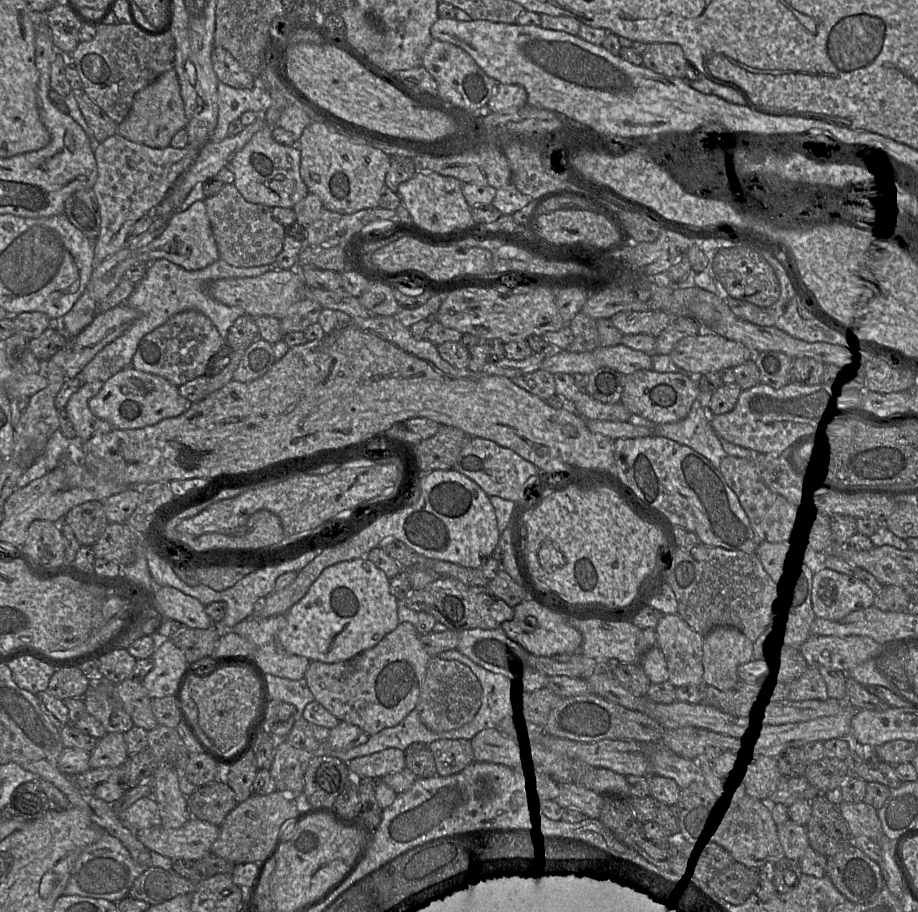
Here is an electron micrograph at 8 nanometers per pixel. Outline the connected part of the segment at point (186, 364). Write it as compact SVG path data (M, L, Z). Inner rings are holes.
M184 311L146 334L138 344L132 367L162 376L177 387L206 374L210 358L225 344L212 321L198 311Z

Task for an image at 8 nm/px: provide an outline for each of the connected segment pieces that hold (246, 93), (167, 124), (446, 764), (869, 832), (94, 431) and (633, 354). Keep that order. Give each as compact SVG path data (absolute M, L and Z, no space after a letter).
M218 80L218 117L211 135L212 142L221 142L228 137L228 127L246 111L264 114L271 106L270 93L262 84L252 89L235 89Z
M171 69L134 95L127 116L117 126L117 134L133 142L162 149L170 146L173 136L185 126L186 116L180 85L175 70Z
M441 739L430 743L429 748L439 776L456 774L475 761L471 740Z
M839 801L839 810L847 822L851 838L868 837L880 841L883 837L883 827L879 820L877 809L863 802L849 803Z
M100 380L83 383L66 406L76 435L83 443L94 436L109 433L114 428L107 421L96 417L89 408L91 398L99 393L103 384Z
M623 344L601 347L592 351L599 367L610 367L623 375L629 375L639 370L652 370L651 356L638 350L633 350Z

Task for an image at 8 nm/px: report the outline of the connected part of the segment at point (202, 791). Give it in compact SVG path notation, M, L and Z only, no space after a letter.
M215 779L187 796L187 804L191 817L220 826L237 801L226 782Z

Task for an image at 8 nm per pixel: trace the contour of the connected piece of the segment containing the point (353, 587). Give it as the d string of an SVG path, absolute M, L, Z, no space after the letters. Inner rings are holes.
M360 557L350 561L339 562L325 568L311 585L306 595L298 603L294 604L285 614L286 626L279 631L279 642L287 652L298 656L304 656L310 661L320 661L324 663L346 661L359 655L363 651L376 646L388 633L392 632L399 625L398 607L399 601L390 592L390 579L369 559L366 557Z

